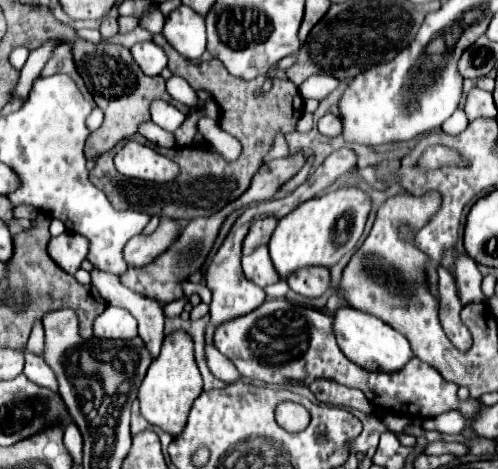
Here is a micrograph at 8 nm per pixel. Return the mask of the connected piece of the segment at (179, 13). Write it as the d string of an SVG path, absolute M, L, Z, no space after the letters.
M184 4L166 16L160 34L188 60L198 60L206 50L204 18Z

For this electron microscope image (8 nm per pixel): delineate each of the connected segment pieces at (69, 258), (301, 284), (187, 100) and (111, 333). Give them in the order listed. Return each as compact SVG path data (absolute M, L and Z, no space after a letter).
M64 232L56 238L50 238L48 254L58 266L62 266L64 272L74 274L88 254L88 240L84 240L80 234Z
M318 266L300 268L300 270L292 272L292 274L288 274L286 282L296 294L302 294L306 298L318 298L330 288L328 270L326 268L318 268Z
M172 76L168 82L166 82L166 90L170 96L174 96L178 102L186 104L186 106L198 106L198 96L196 92L192 90L192 86L180 78L180 76Z
M106 306L106 310L94 320L94 336L106 340L130 340L136 332L136 320L132 314L118 306Z

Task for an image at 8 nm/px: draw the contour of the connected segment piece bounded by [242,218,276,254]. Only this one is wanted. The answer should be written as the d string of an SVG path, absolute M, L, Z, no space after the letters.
M272 218L258 220L258 222L250 228L250 232L248 232L248 236L246 236L246 240L244 240L242 252L244 252L244 254L252 254L256 248L268 244L274 228L276 228L276 222L274 222Z

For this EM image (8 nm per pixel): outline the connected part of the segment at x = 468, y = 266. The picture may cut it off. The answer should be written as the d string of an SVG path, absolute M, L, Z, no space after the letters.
M458 254L454 258L454 268L456 268L456 288L458 288L460 302L464 306L472 302L480 302L482 300L482 290L480 290L482 274L478 272L476 262L466 254Z

